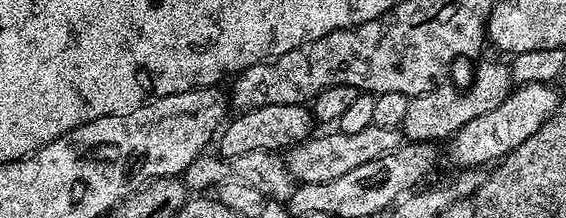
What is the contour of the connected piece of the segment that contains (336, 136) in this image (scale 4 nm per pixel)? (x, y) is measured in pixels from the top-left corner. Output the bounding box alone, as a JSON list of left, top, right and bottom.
[286,125,405,183]

